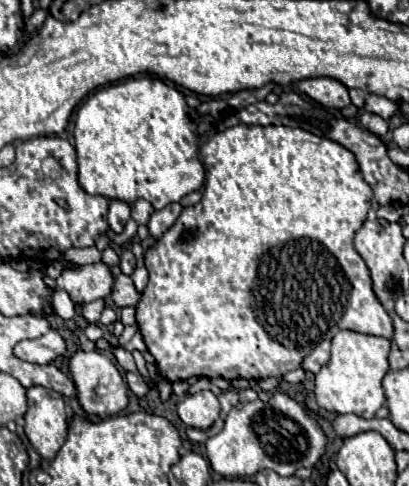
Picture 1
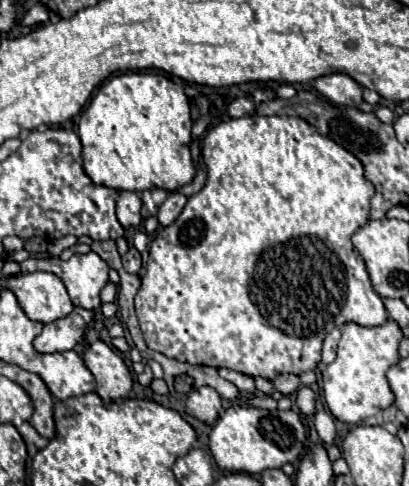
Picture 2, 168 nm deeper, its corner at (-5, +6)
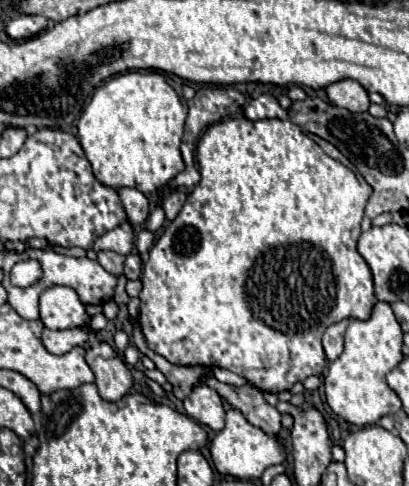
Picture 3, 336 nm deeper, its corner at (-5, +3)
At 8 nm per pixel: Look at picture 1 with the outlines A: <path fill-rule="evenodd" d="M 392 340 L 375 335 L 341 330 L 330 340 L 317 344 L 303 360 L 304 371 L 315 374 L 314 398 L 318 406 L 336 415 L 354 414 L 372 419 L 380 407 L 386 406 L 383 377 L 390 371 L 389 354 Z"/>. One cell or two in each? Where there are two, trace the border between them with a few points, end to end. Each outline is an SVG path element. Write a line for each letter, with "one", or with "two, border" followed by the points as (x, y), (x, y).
A: two, border (330, 340), (329, 358), (316, 374)

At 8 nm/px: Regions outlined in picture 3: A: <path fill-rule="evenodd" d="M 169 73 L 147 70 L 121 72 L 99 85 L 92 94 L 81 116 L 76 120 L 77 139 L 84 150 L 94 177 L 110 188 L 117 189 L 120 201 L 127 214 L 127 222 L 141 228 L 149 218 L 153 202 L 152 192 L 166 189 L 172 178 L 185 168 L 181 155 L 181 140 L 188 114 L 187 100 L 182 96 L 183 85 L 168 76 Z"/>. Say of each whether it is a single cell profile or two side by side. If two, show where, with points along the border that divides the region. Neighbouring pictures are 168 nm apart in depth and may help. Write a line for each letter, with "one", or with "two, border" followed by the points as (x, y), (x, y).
A: two, border (117, 189), (123, 186), (133, 186), (150, 196)

